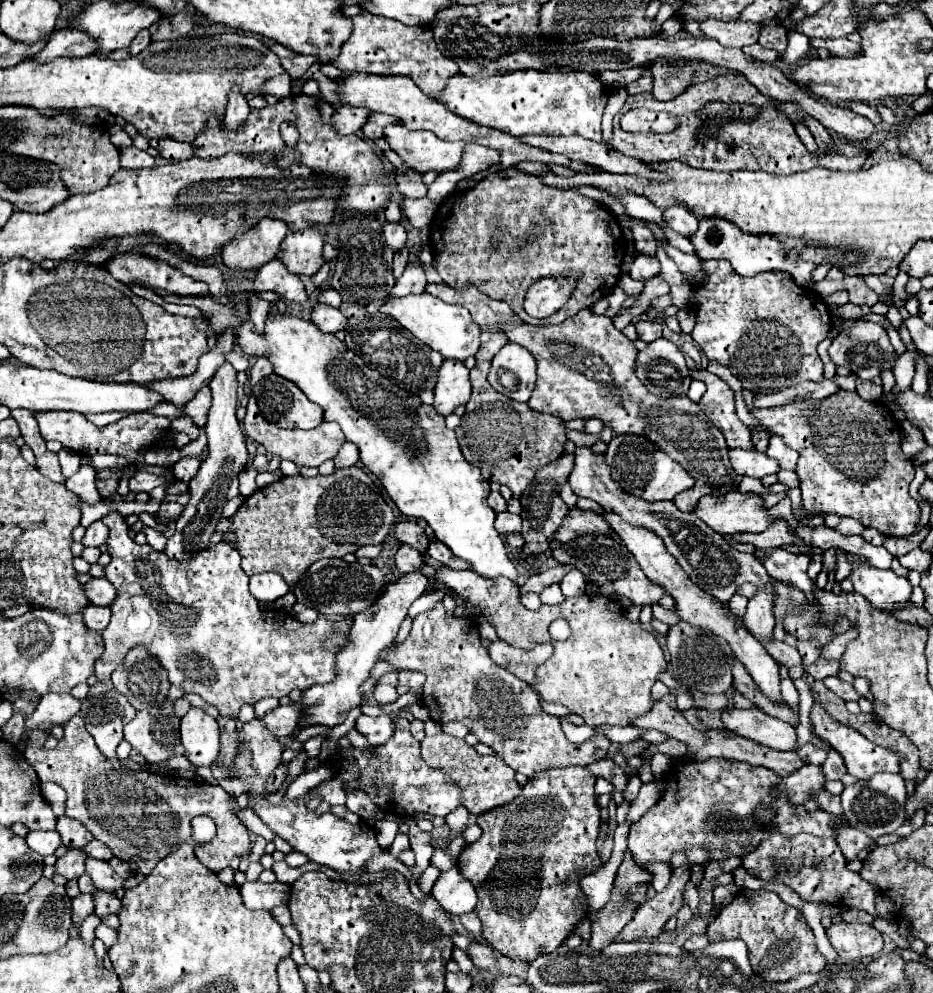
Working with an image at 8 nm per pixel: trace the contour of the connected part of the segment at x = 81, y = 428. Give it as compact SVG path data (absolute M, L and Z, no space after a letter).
M40 411L34 413L40 433L46 441L60 441L64 445L64 449L76 451L78 455L120 455L126 457L130 461L136 461L140 457L140 449L142 447L150 447L160 433L170 429L170 419L168 417L156 417L150 413L134 413L126 419L120 419L112 425L106 427L96 427L92 425L84 415L74 413L74 411Z

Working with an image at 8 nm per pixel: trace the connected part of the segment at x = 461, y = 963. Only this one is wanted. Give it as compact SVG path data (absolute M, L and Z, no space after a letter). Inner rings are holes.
M454 947L452 959L455 960L462 972L470 975L476 975L476 967L474 966L471 959L468 957L466 952L462 951L458 947Z

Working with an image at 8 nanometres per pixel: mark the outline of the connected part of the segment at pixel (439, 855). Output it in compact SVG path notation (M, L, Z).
M436 851L434 855L432 855L432 861L430 861L434 867L438 867L440 871L448 871L448 869L452 869L454 867L454 861L452 861L452 857L448 855L448 853L444 853L444 851Z

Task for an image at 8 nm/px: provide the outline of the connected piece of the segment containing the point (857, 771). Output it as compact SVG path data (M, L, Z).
M814 703L812 713L810 713L810 721L812 721L814 733L820 739L824 739L828 745L832 745L844 757L848 773L854 775L856 779L864 781L864 779L870 779L876 773L882 773L882 771L888 771L888 773L898 773L900 771L898 759L896 759L896 755L892 755L892 751L888 751L884 747L878 747L872 741L868 741L864 735L860 735L858 731L852 731L850 727L844 727L842 723L836 723L832 717L828 717L828 713L820 707L820 703Z

